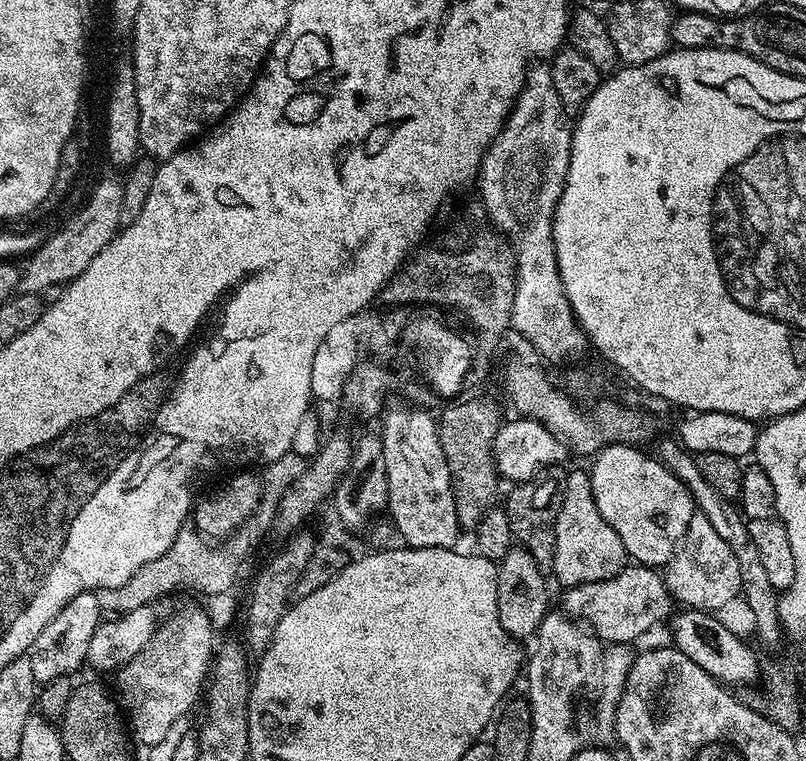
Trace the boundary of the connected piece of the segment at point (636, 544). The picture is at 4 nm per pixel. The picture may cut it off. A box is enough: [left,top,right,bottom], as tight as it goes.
[588,444,696,566]

